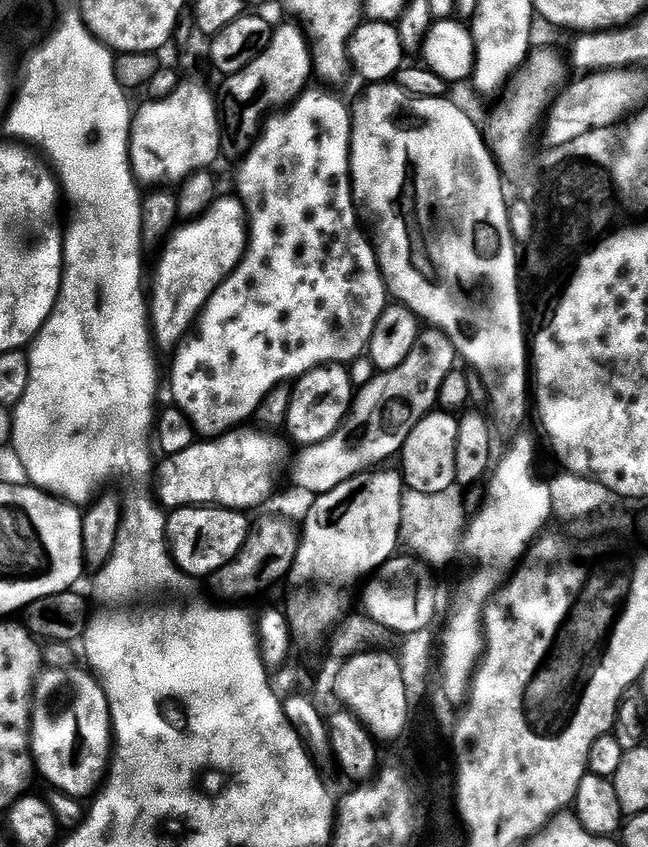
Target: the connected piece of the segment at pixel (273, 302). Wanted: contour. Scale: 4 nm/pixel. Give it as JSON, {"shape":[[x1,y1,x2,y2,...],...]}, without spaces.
{"shape":[[315,86,309,87,287,108,269,115,258,139,243,153,243,156,244,161,236,172,236,188,240,191,238,199,244,206,246,219,250,225,250,239,244,259,224,279,220,289,208,299,208,304,200,313,194,335,179,349,181,352,176,358,176,365,172,368,172,396,176,399,173,400,175,407,181,408,186,418,190,418,197,433,204,438,215,438,231,433,243,425,240,424,243,420,251,421,260,409,260,403,276,388,287,385,289,383,287,380,296,382,316,368,328,365,348,366,351,365,351,360,356,360,359,356,363,357,372,342,372,337,376,335,376,327,382,314,390,307,390,285,382,271,373,241,364,237,364,232,360,229,360,220,356,217,358,201,352,190,354,112,353,109,352,112,348,109,347,102,332,92,323,92]]}

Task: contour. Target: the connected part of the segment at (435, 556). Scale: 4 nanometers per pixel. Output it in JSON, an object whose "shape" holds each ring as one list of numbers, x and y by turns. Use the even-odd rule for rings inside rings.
{"shape":[[453,486,442,494,418,494,409,491,405,497,404,526,402,540,411,555,427,562,429,565,448,564,462,548,462,539,466,531,464,518,465,493]]}

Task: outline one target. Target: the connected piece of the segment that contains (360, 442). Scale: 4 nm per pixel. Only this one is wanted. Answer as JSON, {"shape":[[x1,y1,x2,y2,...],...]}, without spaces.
{"shape":[[433,327,421,331,414,350,402,366,373,375,373,380,361,388,359,385,344,424,333,436,301,447,295,453,306,494,312,498,321,496,358,474,383,465,380,464,383,460,399,457,406,438,410,438,418,422,439,405,442,382,446,382,446,374,453,372,457,364,456,347,445,332]]}

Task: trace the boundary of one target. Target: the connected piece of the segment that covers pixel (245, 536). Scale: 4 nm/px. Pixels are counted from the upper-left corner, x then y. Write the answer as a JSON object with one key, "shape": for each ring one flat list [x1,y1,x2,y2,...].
{"shape":[[217,506,175,509,166,520,166,539,176,567,193,578,211,577,222,566,235,560,250,540,247,515,243,511]]}

